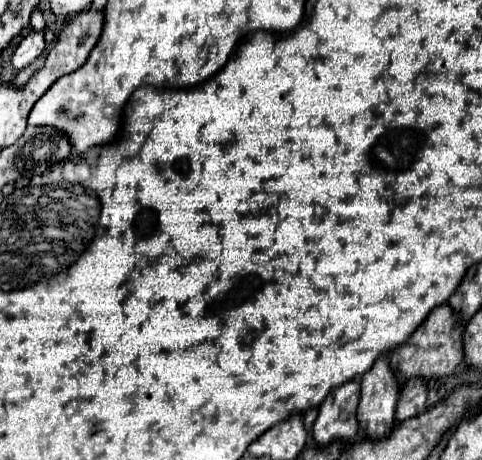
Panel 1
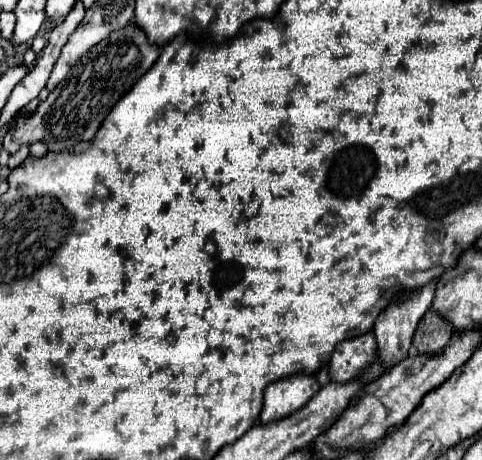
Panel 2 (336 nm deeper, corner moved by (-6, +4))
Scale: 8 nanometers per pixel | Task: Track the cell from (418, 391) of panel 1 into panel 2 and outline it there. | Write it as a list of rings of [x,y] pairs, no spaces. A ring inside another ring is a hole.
[[[428,309],[422,321],[418,323],[412,345],[420,353],[436,353],[448,345],[450,337],[452,337],[452,327],[448,327],[448,323],[444,323],[444,319],[436,315],[436,311]]]

